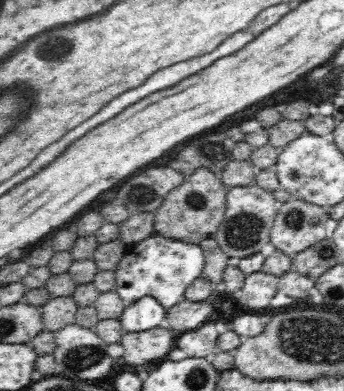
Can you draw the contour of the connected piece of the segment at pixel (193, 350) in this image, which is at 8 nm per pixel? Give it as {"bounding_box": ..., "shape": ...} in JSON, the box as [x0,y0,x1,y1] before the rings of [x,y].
{"bounding_box":[164,323,218,361],"shape":[[[206,323],[200,329],[179,333],[175,339],[175,348],[164,359],[182,361],[188,357],[204,358],[217,346],[218,336],[212,323]]]}

